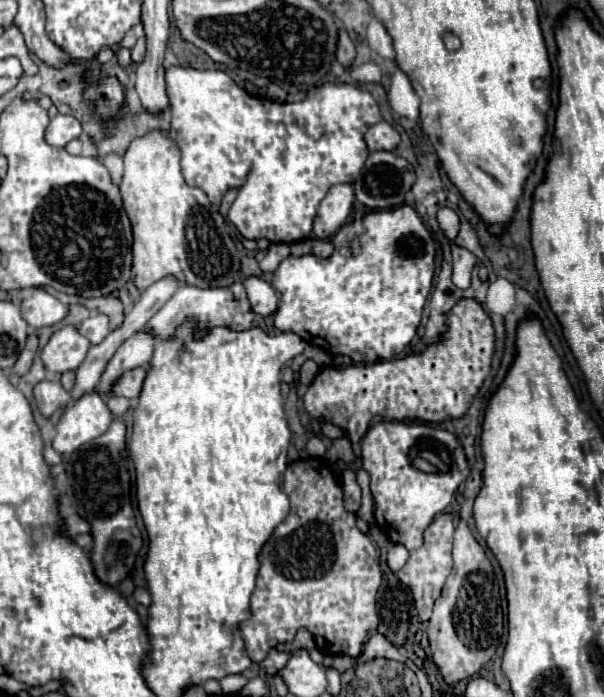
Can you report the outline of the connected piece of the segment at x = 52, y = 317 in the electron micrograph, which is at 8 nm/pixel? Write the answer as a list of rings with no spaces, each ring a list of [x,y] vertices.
[[[35,288],[33,294],[21,302],[21,312],[23,312],[23,320],[29,326],[41,328],[61,322],[63,316],[67,314],[67,306],[61,304],[51,294],[47,294],[43,288]]]

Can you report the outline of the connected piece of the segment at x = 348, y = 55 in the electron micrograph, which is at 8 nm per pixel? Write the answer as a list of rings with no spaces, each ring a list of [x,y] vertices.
[[[343,28],[339,32],[339,42],[337,42],[337,60],[343,68],[349,68],[355,60],[355,44],[351,42],[351,38]]]

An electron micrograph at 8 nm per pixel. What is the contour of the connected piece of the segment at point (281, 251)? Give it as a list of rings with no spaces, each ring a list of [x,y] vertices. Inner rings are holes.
[[[271,244],[265,258],[259,262],[260,269],[263,272],[273,272],[287,256],[291,256],[291,246],[289,244]]]

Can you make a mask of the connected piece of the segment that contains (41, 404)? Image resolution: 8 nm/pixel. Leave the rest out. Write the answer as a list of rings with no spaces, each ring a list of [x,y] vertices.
[[[43,380],[35,386],[33,394],[35,394],[37,408],[41,410],[41,414],[45,418],[49,418],[53,412],[57,412],[59,408],[65,408],[69,402],[73,402],[71,394],[59,382]]]

